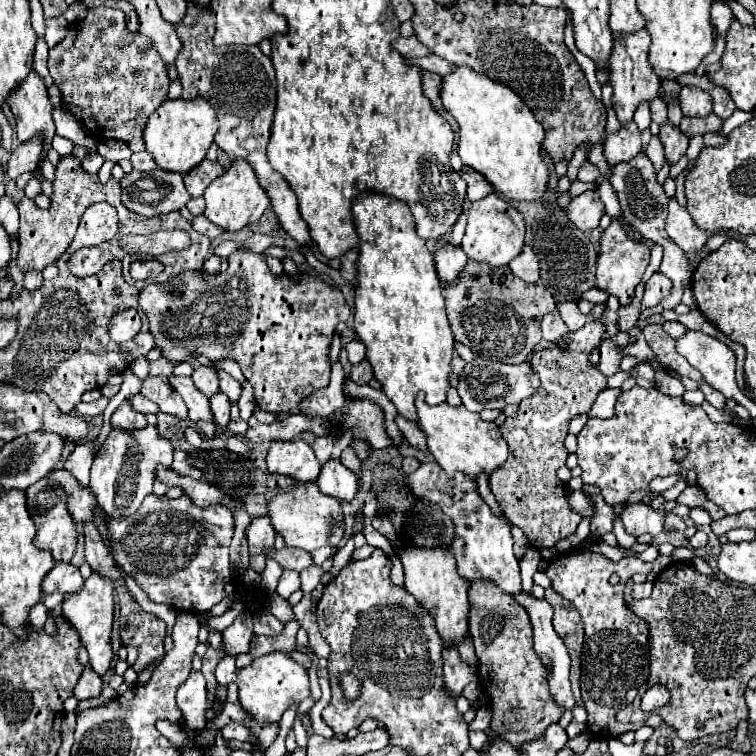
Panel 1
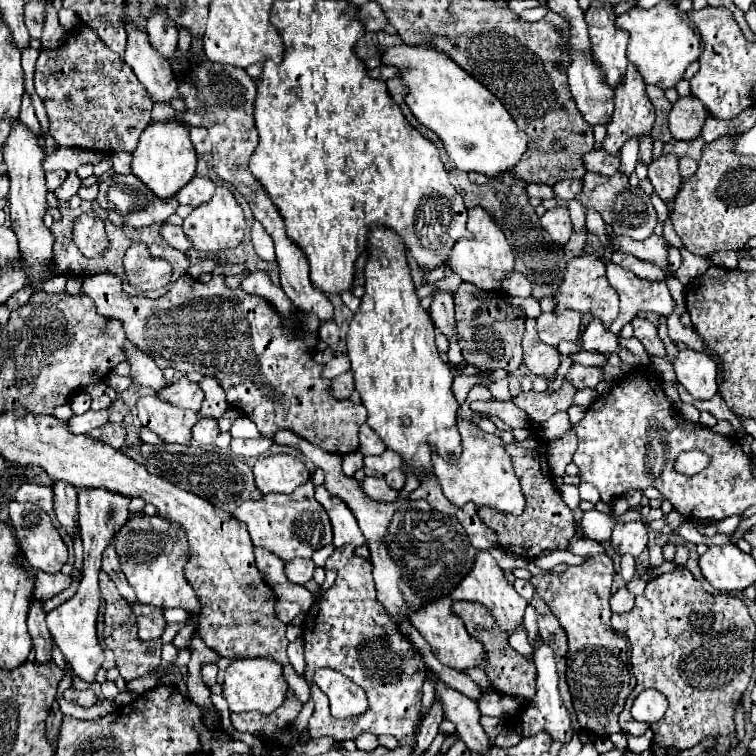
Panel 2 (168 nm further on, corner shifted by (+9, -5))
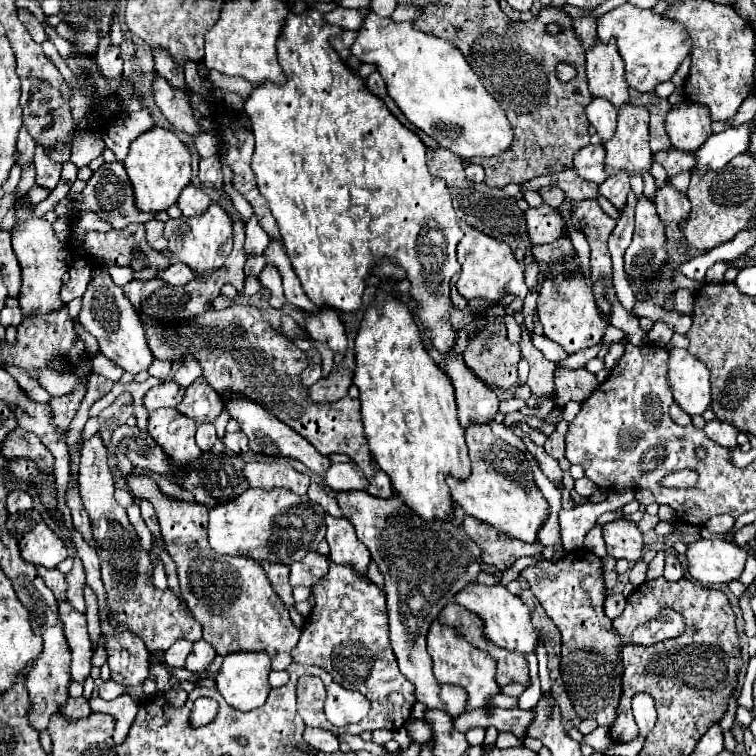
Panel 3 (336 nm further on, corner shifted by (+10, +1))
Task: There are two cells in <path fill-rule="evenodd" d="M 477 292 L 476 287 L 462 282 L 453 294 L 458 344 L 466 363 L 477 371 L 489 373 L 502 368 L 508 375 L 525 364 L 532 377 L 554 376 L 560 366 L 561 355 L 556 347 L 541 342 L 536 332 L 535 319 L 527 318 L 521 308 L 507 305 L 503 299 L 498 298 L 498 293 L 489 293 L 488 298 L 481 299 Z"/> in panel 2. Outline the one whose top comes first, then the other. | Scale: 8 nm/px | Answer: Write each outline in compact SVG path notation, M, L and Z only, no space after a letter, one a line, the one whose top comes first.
M462 282L456 293L455 318L458 328L458 344L466 363L477 371L492 372L502 368L508 375L513 374L523 364L522 338L527 316L519 307L507 305L498 293L489 293L488 298L480 298L476 287Z
M527 318L524 323L521 344L523 364L528 367L532 377L550 378L556 374L561 363L560 352L556 347L541 342L536 332L535 319Z

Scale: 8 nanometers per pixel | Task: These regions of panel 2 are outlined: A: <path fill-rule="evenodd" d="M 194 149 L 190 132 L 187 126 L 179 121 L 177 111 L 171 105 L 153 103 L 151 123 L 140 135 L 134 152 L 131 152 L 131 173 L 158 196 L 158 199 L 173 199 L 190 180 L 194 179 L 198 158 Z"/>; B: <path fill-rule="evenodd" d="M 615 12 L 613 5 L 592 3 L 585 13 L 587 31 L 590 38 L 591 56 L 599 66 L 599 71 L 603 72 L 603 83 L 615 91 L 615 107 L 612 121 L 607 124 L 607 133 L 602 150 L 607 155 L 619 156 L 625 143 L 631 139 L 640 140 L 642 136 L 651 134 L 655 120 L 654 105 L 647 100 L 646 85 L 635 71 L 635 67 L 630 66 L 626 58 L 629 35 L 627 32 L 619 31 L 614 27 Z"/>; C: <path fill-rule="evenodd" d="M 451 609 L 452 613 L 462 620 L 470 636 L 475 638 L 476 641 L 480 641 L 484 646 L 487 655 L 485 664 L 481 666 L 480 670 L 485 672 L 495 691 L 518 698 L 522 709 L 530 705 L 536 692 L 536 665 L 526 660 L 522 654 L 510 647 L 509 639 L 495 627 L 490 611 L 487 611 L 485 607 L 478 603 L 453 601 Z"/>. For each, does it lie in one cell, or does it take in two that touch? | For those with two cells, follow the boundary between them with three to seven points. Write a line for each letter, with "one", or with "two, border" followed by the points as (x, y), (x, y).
A: two, border (151, 121), (165, 120), (178, 121)
B: two, border (629, 65), (622, 78), (615, 90)
C: one

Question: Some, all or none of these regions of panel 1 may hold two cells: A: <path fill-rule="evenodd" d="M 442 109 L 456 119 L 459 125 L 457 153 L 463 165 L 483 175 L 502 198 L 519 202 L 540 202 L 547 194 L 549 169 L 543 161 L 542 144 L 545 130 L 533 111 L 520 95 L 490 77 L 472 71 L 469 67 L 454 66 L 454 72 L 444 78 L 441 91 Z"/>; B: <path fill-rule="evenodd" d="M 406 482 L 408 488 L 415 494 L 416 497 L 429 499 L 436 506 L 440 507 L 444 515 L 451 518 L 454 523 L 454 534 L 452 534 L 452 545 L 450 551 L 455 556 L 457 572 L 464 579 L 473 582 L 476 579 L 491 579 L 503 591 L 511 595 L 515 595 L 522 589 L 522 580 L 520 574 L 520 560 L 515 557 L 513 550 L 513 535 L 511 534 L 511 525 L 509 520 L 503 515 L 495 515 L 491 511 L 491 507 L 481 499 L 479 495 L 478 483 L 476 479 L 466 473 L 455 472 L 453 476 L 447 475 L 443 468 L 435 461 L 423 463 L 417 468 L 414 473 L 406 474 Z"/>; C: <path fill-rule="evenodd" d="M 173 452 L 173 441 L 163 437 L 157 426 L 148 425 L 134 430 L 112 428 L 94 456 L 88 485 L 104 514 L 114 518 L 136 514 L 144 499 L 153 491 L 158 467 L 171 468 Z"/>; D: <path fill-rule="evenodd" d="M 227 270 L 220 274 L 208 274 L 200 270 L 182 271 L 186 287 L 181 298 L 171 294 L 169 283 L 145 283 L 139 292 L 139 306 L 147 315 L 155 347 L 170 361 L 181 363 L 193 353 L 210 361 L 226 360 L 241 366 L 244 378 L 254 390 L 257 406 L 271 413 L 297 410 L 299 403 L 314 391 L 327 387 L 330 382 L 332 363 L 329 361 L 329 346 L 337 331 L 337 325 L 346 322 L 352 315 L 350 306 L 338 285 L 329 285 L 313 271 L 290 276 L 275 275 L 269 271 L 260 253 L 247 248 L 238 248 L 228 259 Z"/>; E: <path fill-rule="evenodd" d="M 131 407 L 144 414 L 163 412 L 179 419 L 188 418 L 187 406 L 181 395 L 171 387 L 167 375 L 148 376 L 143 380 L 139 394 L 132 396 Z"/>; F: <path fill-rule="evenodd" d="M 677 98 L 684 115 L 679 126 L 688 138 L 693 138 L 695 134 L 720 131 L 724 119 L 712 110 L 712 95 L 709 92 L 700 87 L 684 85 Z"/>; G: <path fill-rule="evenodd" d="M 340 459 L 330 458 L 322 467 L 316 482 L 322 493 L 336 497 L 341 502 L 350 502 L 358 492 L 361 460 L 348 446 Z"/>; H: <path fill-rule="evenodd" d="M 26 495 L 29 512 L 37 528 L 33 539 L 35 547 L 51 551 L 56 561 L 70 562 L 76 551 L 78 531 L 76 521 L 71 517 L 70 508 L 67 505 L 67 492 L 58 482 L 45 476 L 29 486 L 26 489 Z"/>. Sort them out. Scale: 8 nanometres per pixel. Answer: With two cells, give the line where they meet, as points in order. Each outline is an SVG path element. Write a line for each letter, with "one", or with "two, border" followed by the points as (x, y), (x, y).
A: one
B: one
C: one
D: one
E: two, border (138, 395), (141, 394), (152, 400), (160, 411)
F: two, border (712, 112), (705, 116), (684, 116)
G: two, border (339, 460), (349, 468), (358, 477)
H: one

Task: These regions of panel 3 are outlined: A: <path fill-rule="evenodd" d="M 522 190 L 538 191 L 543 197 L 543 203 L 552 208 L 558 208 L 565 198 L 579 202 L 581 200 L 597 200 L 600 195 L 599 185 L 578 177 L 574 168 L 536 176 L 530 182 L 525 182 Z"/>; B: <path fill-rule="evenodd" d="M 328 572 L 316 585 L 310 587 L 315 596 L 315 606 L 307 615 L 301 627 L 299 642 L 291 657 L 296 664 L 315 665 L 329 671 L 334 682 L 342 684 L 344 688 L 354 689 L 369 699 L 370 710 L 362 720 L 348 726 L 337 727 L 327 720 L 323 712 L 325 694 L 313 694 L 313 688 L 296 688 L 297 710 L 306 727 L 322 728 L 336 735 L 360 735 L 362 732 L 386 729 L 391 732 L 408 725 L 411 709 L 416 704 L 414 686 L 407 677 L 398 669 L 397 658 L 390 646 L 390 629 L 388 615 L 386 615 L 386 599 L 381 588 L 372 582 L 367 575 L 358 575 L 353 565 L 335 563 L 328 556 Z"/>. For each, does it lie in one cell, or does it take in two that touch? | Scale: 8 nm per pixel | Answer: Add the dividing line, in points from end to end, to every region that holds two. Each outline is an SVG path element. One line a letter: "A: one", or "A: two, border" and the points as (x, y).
A: two, border (538, 191), (544, 186), (555, 185), (566, 197)
B: one

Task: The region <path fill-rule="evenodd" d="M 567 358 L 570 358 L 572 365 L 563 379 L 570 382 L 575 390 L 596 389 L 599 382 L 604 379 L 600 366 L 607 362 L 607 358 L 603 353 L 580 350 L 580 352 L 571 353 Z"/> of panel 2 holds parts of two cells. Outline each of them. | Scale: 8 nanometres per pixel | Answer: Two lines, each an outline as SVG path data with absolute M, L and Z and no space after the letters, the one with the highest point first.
M580 350L580 352L571 353L567 358L570 358L572 365L582 365L584 367L600 367L607 362L603 353L597 351Z
M570 365L566 375L563 377L574 386L575 390L585 388L596 389L599 382L604 379L603 371L600 367L584 367L582 365Z

